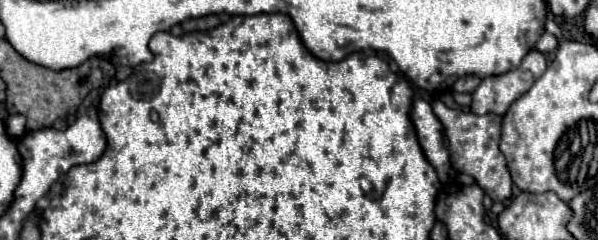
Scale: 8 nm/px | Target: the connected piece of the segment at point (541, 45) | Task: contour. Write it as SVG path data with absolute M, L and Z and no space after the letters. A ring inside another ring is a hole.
M544 34L544 36L538 40L538 44L536 44L536 48L538 48L540 52L552 52L552 50L556 50L556 46L558 46L558 40L556 40L556 36L552 36L552 34Z

